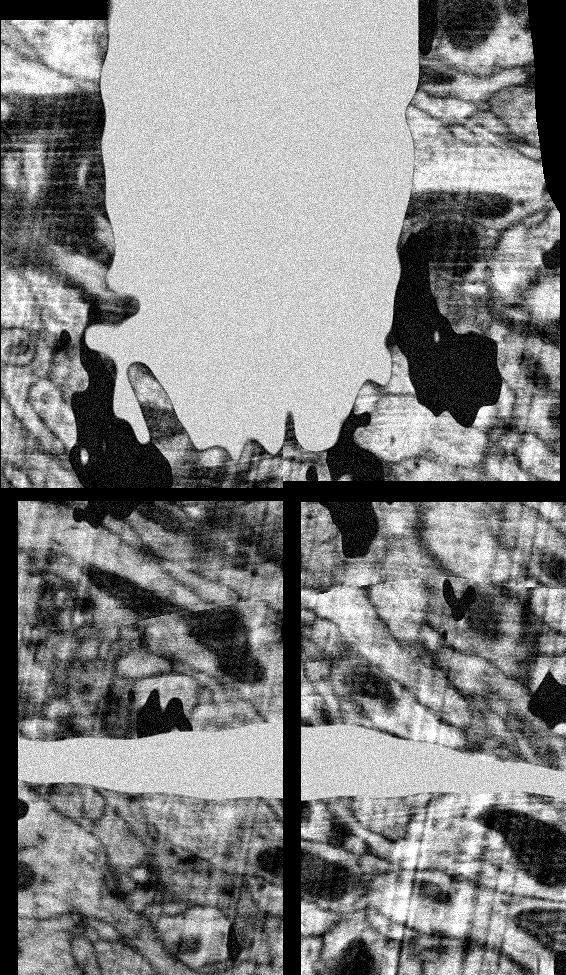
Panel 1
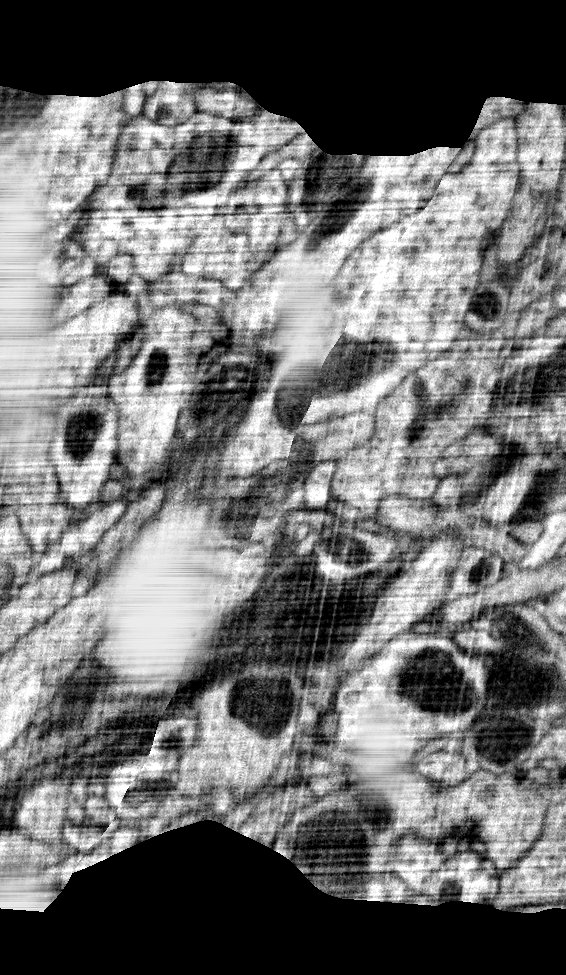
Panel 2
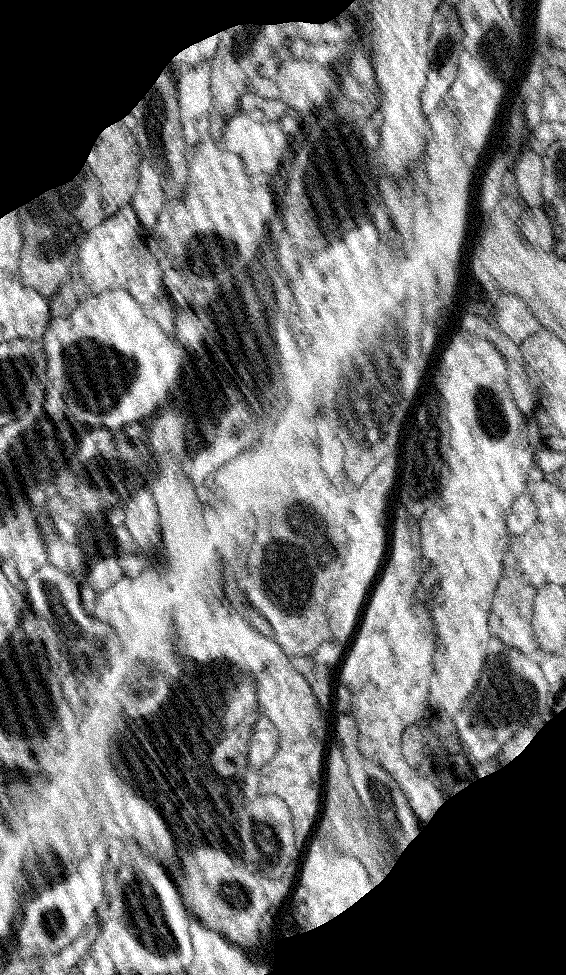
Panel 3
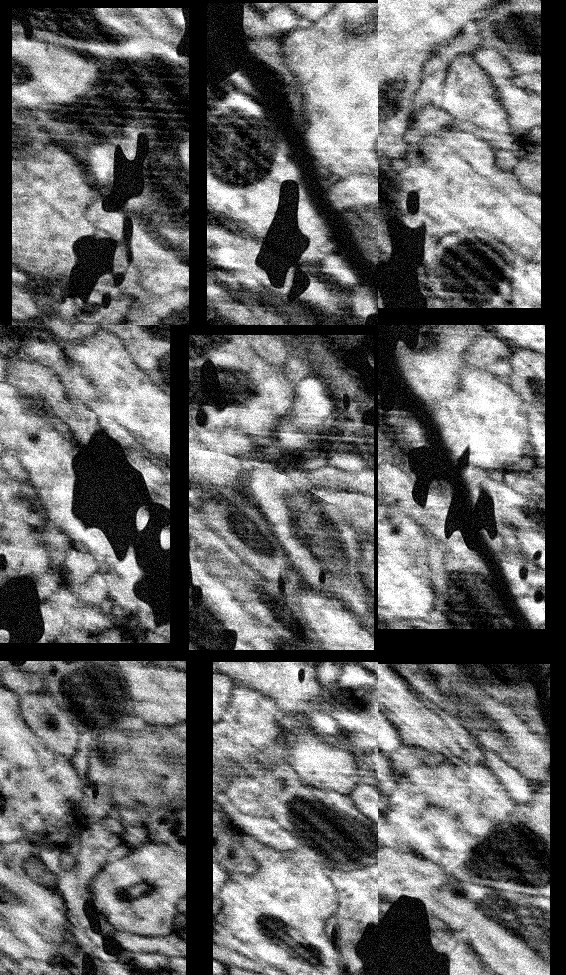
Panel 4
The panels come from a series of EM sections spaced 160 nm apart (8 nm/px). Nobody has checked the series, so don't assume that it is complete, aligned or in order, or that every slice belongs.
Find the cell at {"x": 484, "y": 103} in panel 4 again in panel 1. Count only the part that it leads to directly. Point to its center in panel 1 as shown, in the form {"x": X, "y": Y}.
{"x": 451, "y": 110}

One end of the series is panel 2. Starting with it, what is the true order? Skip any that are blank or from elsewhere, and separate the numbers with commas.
2, 3, 4, 1

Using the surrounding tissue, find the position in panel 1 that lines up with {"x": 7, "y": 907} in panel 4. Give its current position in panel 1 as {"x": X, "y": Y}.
{"x": 41, "y": 971}

